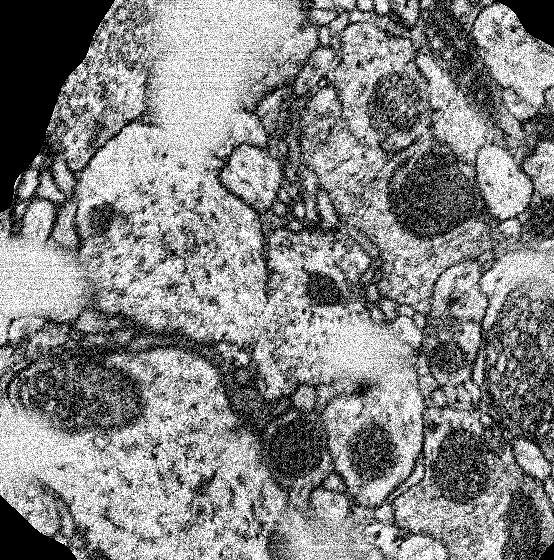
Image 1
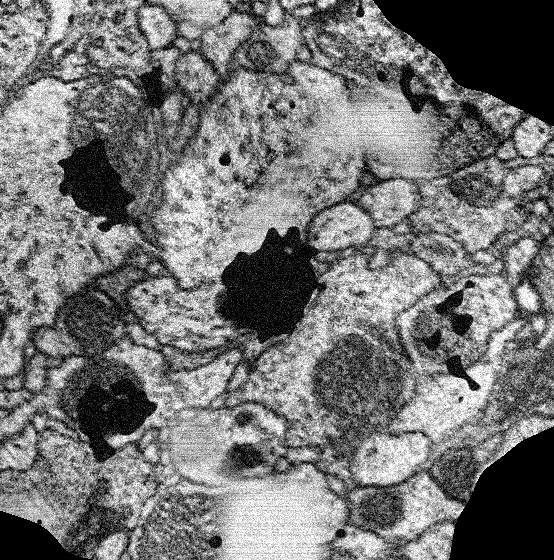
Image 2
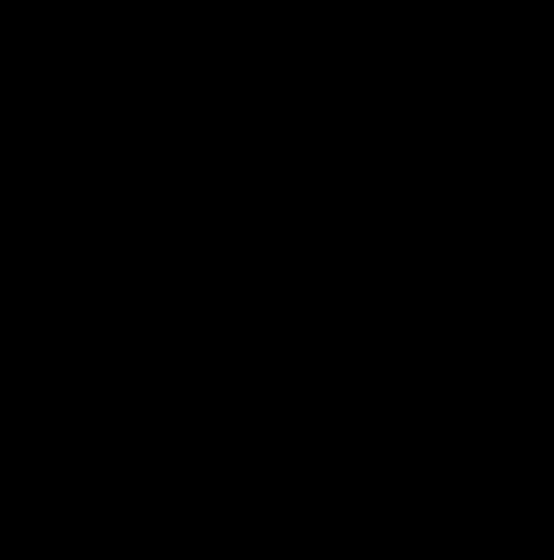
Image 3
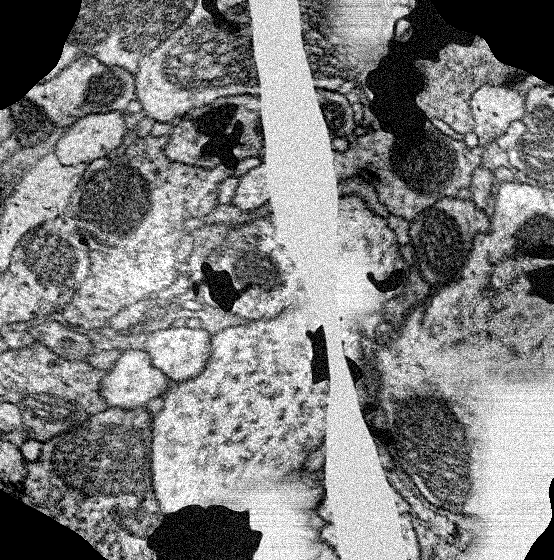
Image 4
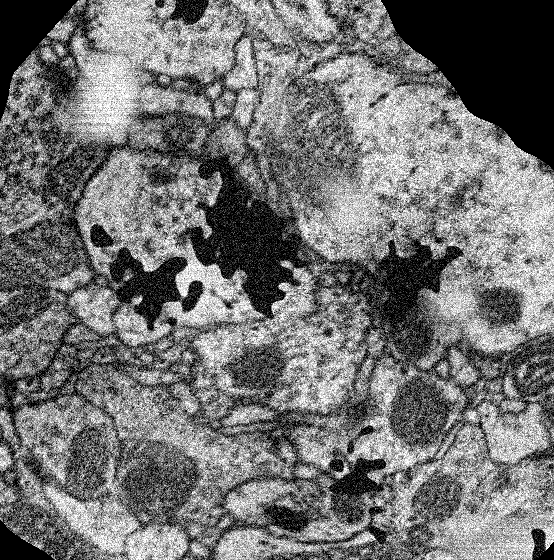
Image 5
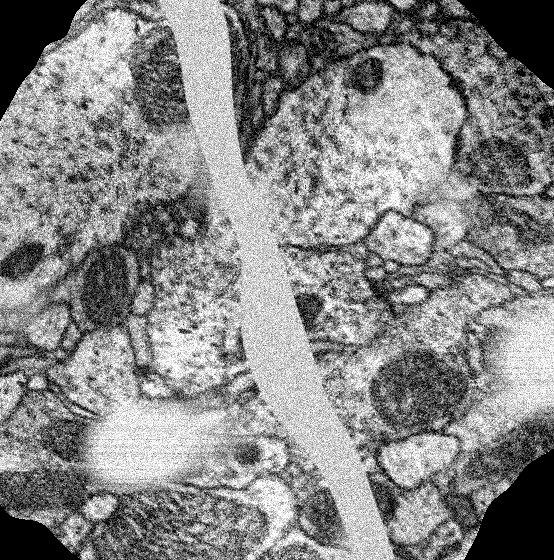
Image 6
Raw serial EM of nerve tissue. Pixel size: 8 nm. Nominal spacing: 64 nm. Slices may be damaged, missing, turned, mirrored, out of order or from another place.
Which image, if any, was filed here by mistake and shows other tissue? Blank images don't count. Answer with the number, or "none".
none

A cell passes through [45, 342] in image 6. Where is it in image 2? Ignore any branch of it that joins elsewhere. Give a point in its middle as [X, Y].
[36, 369]

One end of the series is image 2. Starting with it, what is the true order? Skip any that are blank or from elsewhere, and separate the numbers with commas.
2, 4, 5, 1, 6

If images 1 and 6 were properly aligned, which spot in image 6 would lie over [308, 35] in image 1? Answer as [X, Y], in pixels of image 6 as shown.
[547, 274]

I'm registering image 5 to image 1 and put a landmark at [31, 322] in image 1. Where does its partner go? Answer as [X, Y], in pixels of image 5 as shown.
[240, 111]

